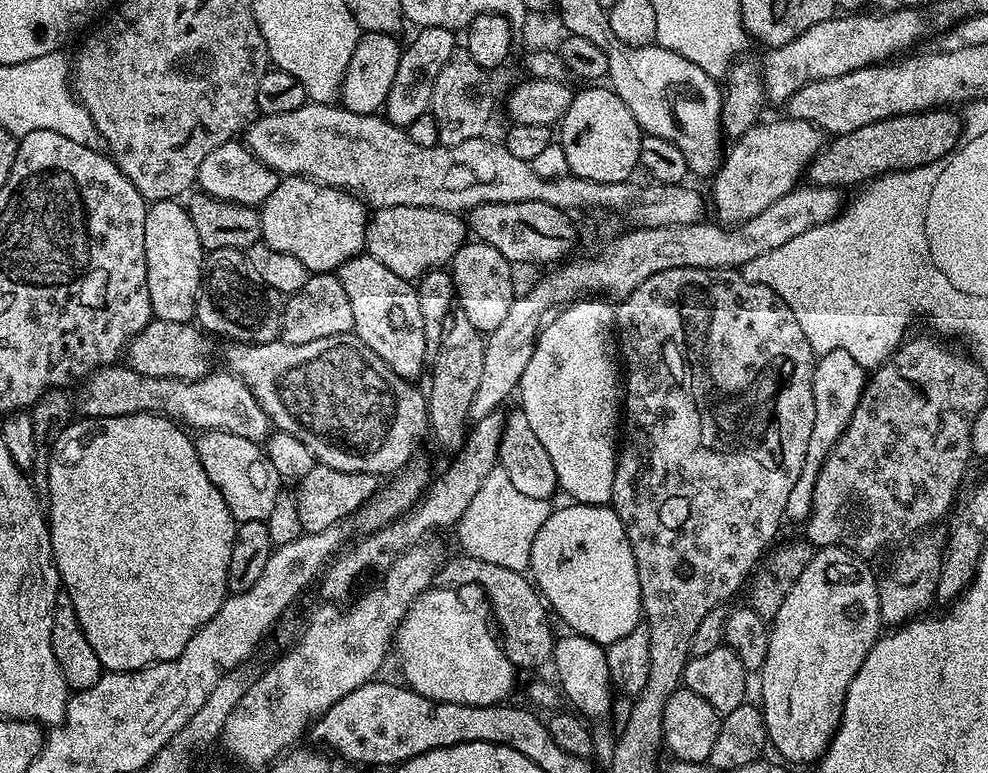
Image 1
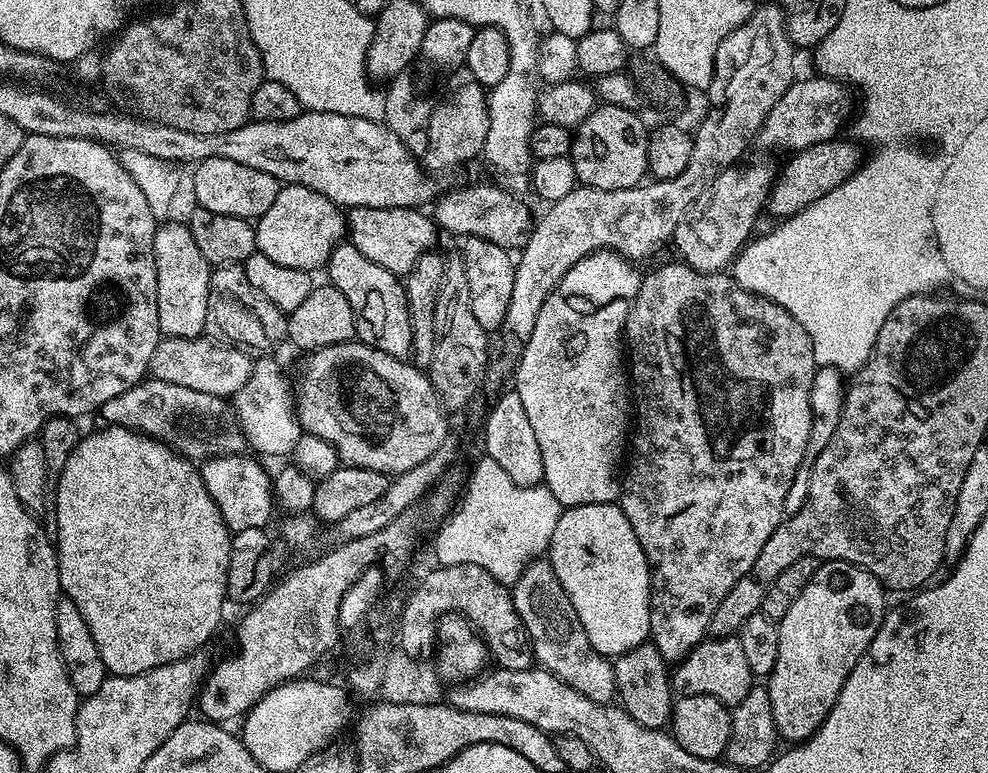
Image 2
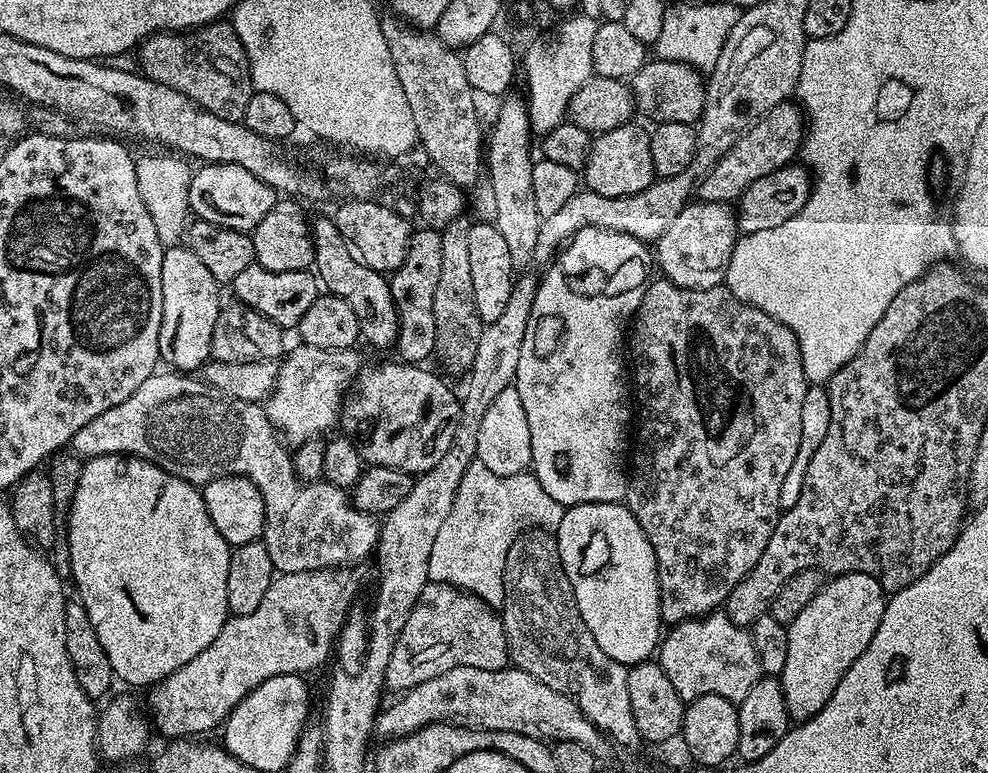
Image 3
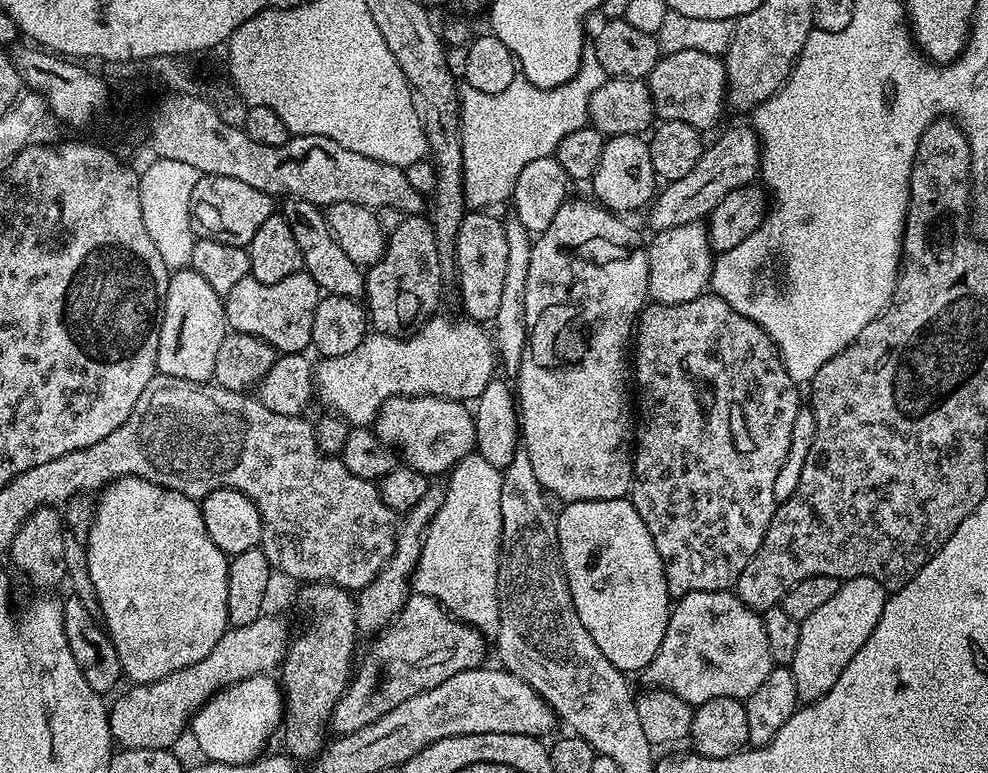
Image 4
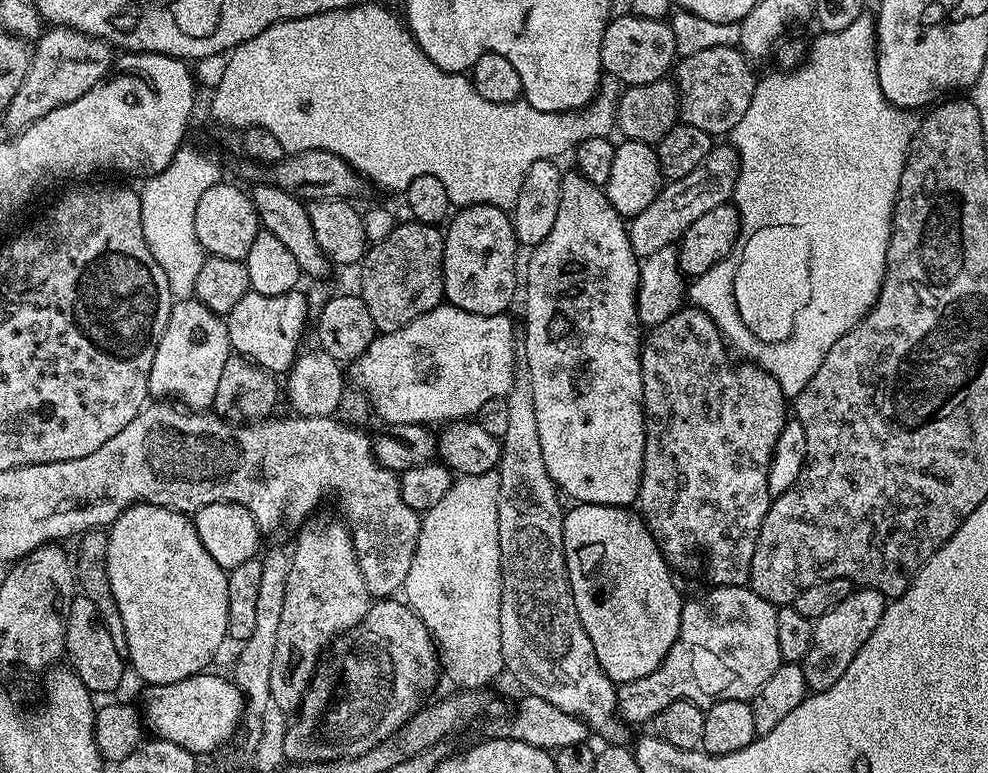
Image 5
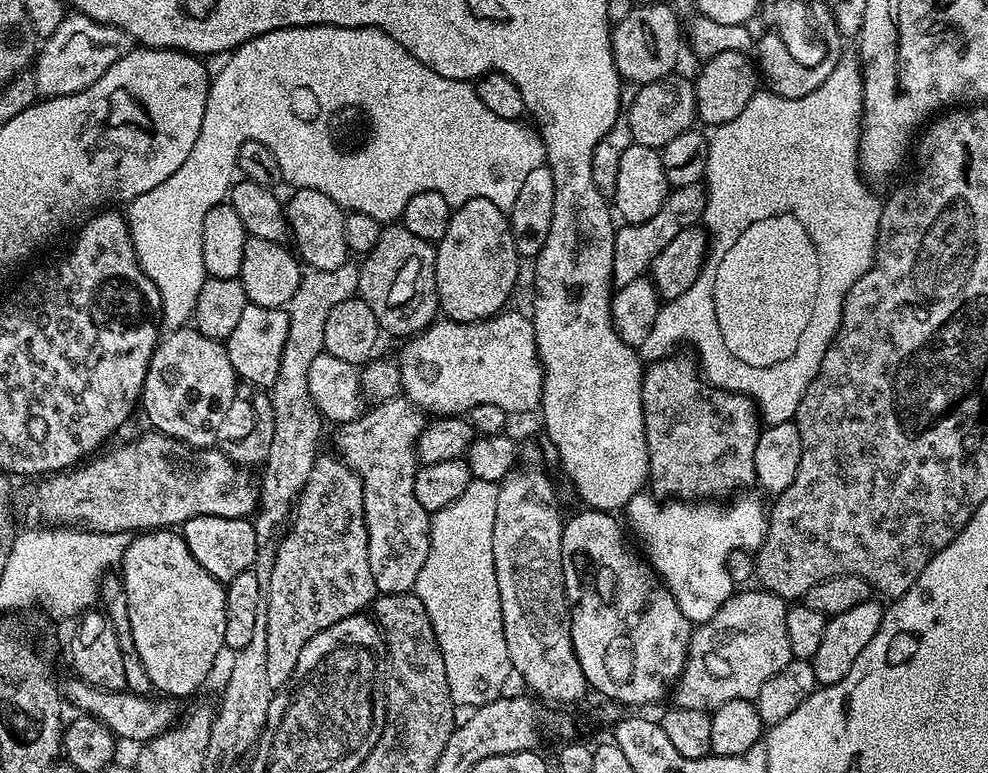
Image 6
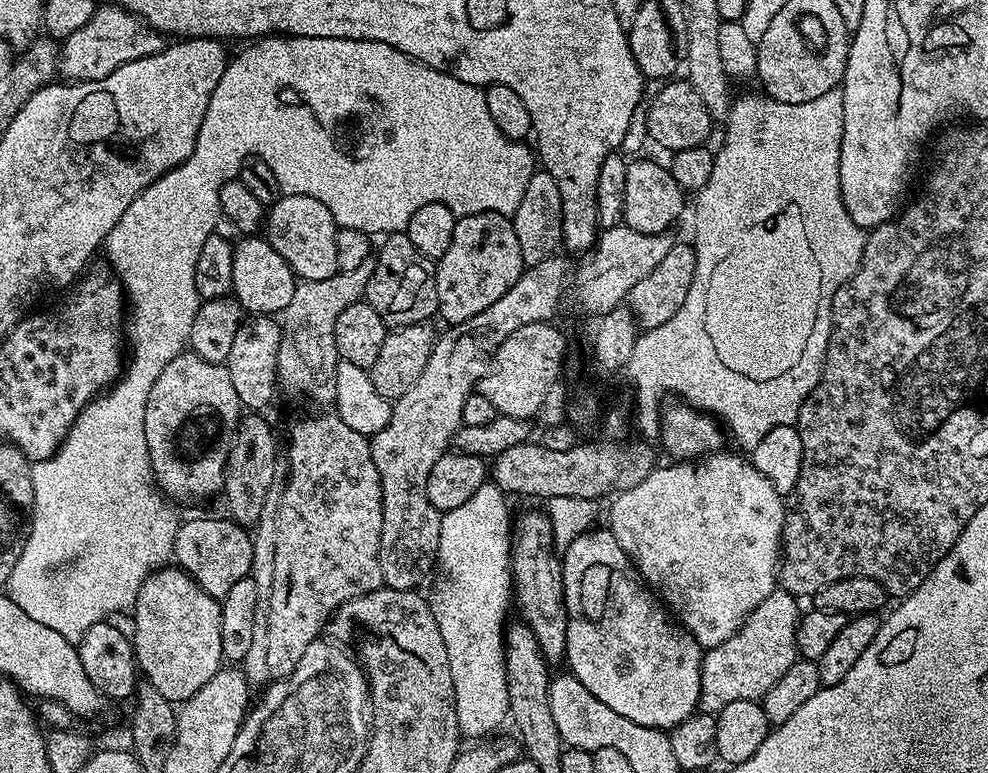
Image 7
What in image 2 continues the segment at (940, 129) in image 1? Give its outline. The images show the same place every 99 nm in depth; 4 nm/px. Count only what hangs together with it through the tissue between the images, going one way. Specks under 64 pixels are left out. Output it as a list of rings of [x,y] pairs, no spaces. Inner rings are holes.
[[[844,138],[818,142],[809,148],[789,155],[784,164],[784,169],[775,173],[772,181],[772,189],[768,192],[766,201],[767,215],[780,216],[776,218],[787,218],[797,216],[802,210],[806,210],[818,198],[830,194],[842,182],[848,180],[856,173],[856,169],[862,163],[862,156],[859,156]]]

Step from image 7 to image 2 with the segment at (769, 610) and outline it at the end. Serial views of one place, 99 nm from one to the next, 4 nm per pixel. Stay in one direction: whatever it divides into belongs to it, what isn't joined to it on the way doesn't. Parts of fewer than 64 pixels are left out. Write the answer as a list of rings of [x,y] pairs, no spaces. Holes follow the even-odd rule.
[[[731,636],[705,638],[693,652],[675,665],[670,679],[673,689],[680,696],[706,694],[729,706],[742,702],[742,698],[746,698],[748,691],[754,687],[750,662],[746,662],[746,654],[742,651],[739,639]]]

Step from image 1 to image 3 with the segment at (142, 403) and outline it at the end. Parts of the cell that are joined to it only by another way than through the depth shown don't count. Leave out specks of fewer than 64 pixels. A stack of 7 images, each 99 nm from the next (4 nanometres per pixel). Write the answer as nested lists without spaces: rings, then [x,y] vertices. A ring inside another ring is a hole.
[[[301,343],[283,357],[276,384],[263,405],[268,421],[289,445],[295,446],[307,440],[317,439],[327,428],[337,427],[342,412],[344,387],[353,383],[362,367],[356,348],[322,350],[318,346]]]

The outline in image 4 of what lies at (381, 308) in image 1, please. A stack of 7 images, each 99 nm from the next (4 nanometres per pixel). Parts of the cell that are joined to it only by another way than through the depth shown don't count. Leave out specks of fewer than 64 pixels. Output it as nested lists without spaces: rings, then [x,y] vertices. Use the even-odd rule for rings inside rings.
[[[293,196],[287,197],[283,204],[284,221],[290,226],[294,234],[294,242],[298,242],[298,250],[304,259],[303,271],[308,272],[310,278],[314,278],[314,282],[318,282],[318,286],[325,293],[334,296],[363,297],[365,273],[361,265],[350,262],[342,246],[338,246],[328,225],[328,217],[322,211],[321,205],[311,204]]]

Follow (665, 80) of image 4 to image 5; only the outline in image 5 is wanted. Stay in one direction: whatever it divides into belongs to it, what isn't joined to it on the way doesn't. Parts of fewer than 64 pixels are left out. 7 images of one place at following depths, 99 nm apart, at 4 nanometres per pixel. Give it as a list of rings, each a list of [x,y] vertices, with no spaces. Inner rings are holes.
[[[735,45],[712,46],[683,57],[674,70],[681,123],[695,126],[714,138],[720,134],[729,135],[746,114],[756,89],[758,78],[751,66],[749,59]]]

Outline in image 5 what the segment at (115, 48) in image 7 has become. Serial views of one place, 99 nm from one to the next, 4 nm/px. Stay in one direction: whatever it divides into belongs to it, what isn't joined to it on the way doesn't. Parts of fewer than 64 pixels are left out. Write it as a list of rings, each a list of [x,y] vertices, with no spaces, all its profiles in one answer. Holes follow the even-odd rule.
[[[49,27],[44,35],[35,41],[30,70],[26,70],[26,82],[22,82],[18,94],[14,94],[14,102],[10,102],[10,106],[2,113],[5,126],[13,128],[13,133],[20,133],[26,126],[38,122],[38,118],[50,114],[50,110],[54,110],[66,102],[74,102],[74,98],[82,98],[82,94],[86,94],[86,90],[93,88],[98,81],[111,72],[113,63],[114,49],[105,40],[87,36],[73,28]]]

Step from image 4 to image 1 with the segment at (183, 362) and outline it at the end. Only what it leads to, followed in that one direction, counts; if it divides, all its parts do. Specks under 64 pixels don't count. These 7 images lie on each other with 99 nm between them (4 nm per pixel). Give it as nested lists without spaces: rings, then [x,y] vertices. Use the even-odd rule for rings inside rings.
[[[179,199],[154,200],[146,214],[146,286],[150,290],[153,317],[187,324],[196,315],[200,279],[204,276],[206,249],[190,222],[187,207]]]

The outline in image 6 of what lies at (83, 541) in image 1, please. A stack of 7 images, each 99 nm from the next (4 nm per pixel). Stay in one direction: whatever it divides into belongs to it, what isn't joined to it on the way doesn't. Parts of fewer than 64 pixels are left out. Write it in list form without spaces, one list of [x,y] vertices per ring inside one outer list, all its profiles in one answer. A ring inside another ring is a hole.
[[[144,530],[135,535],[124,551],[118,572],[126,590],[126,606],[130,610],[134,646],[138,646],[138,658],[142,658],[146,674],[150,674],[153,689],[168,698],[188,696],[191,692],[198,691],[203,686],[204,679],[211,674],[212,667],[224,648],[225,585],[206,574],[202,566],[198,566],[198,558],[190,554],[190,546],[186,546],[183,535],[176,530]]]

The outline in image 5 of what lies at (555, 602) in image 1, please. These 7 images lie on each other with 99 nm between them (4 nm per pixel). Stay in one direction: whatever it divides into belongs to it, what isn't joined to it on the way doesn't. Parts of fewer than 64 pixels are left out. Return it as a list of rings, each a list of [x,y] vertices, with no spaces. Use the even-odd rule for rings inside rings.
[[[577,503],[564,514],[564,557],[578,618],[594,646],[602,670],[615,685],[646,678],[646,674],[663,662],[670,646],[674,646],[685,601],[672,581],[673,569],[664,559],[647,524],[627,507]]]

